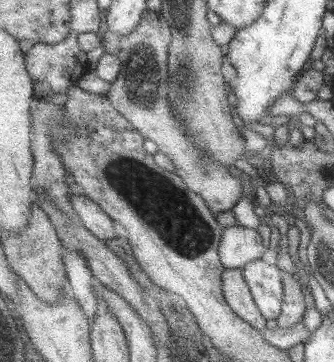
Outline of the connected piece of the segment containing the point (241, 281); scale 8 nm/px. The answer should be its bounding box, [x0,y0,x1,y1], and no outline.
[223,268,266,329]

